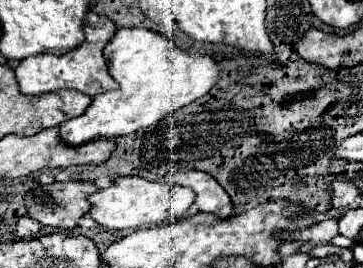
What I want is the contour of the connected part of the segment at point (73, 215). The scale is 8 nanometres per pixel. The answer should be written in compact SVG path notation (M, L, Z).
M54 182L26 192L24 202L28 214L40 224L70 232L92 210L88 196L98 190L92 182Z

